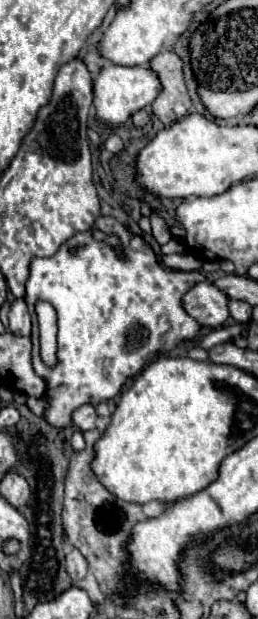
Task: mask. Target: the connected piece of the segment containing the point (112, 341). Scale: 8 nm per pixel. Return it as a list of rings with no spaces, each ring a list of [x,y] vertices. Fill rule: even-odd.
[[[100,215],[94,221],[92,229],[72,235],[52,257],[34,257],[30,261],[30,277],[26,283],[26,305],[32,315],[34,371],[46,381],[44,399],[48,401],[48,407],[44,411],[44,419],[58,429],[72,427],[72,413],[78,407],[98,405],[102,401],[116,397],[126,379],[138,375],[156,353],[172,351],[180,343],[196,339],[202,331],[202,325],[186,313],[182,297],[200,281],[206,281],[206,277],[200,271],[164,269],[156,261],[156,255],[144,237],[130,233],[122,223],[106,215]],[[96,229],[104,233],[116,233],[122,241],[122,251],[126,253],[126,259],[118,259],[116,251],[104,241],[94,241],[92,233]],[[70,247],[78,247],[78,251],[70,253]],[[36,301],[52,303],[58,315],[58,365],[54,369],[46,369],[46,365],[38,357],[38,321],[34,313]]]

